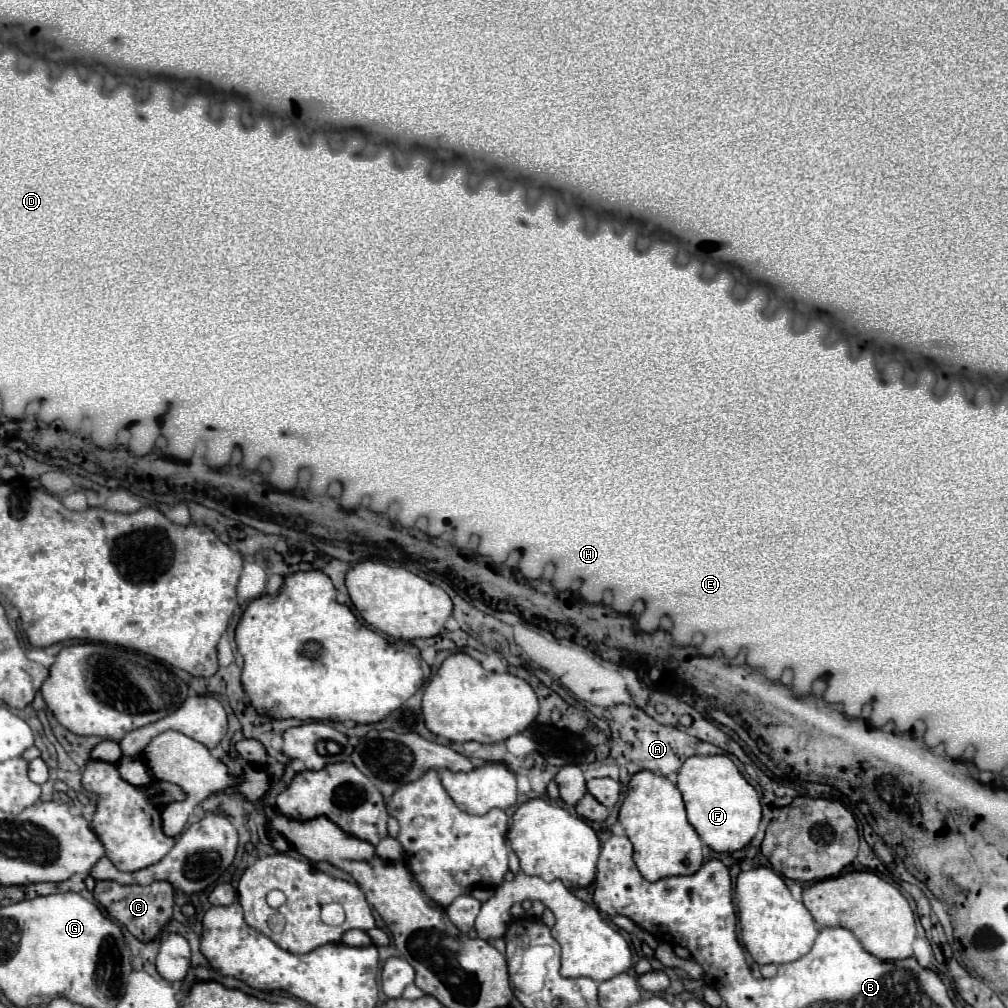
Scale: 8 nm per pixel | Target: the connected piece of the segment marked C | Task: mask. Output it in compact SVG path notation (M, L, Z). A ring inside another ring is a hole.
M98 880L94 888L94 898L114 916L118 922L122 922L132 936L136 936L140 942L152 942L160 934L160 930L172 920L172 908L174 908L174 886L166 880L152 882L148 886L138 884L118 884L112 880Z

